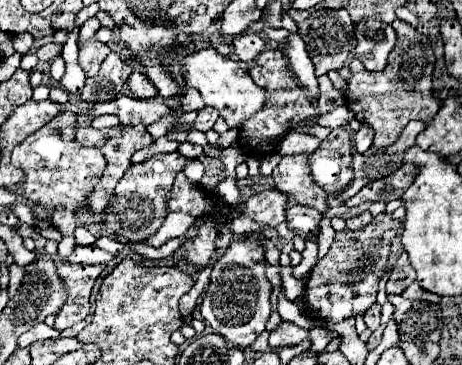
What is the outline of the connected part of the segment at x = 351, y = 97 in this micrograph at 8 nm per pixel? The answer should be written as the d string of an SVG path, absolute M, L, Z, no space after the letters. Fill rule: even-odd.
M393 20L391 26L397 32L397 42L389 54L385 70L367 72L359 59L354 57L349 62L351 78L349 78L349 84L345 90L347 106L353 110L355 118L361 124L367 124L375 130L373 144L377 148L387 148L387 146L395 144L401 130L411 120L429 122L439 110L439 102L431 90L431 80L433 80L431 74L433 74L435 56L433 56L429 38L419 34L411 24L407 24L403 20Z

